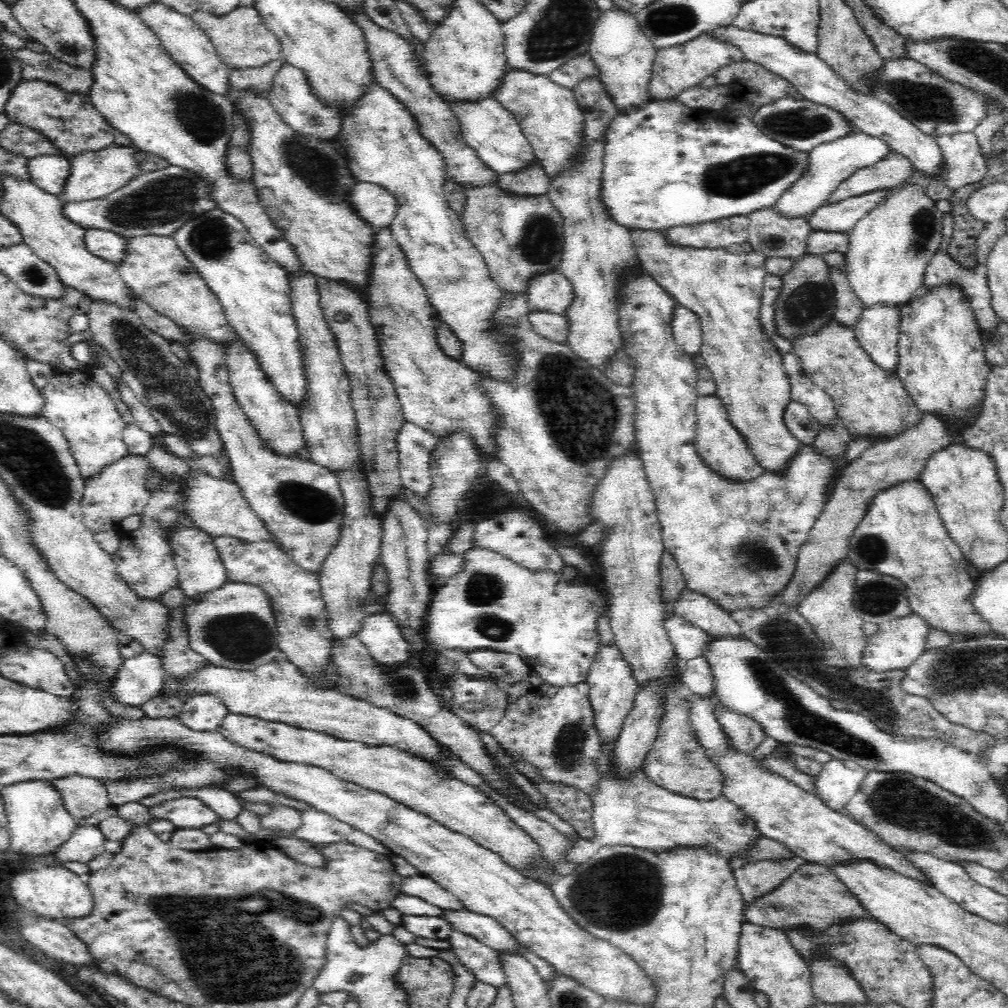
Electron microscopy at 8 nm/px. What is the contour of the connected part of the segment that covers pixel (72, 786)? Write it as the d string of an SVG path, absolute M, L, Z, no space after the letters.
M74 773L48 781L74 820L86 820L113 806L106 789L94 777Z

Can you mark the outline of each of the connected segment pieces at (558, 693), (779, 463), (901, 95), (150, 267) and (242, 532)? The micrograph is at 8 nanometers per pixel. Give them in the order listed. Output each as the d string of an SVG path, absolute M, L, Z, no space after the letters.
M586 682L574 687L557 688L549 683L541 688L532 689L526 696L518 698L514 704L506 708L502 720L489 732L505 752L512 758L514 764L528 765L534 774L535 784L561 784L573 790L579 790L594 800L600 794L600 782L603 776L601 764L602 744L594 728L594 711L589 700L589 686Z
M631 231L634 246L642 261L646 276L653 279L678 304L690 308L700 317L703 332L703 345L700 354L706 367L714 373L717 384L717 397L726 408L728 422L741 435L750 451L751 458L763 470L771 474L786 476L792 470L794 460L802 454L803 443L785 422L786 408L793 401L792 381L786 371L784 356L777 346L763 332L759 321L759 308L763 293L763 283L767 276L765 259L748 242L737 246L716 248L716 250L675 250L665 244L664 232Z
M914 59L892 60L884 64L884 78L878 82L876 96L912 124L918 125L922 132L935 137L972 131L990 117L988 102L983 95Z
M144 236L130 240L130 256L118 264L125 282L152 310L171 320L184 333L199 342L209 342L226 353L230 346L241 342L232 328L226 311L214 290L186 258L177 242L170 236Z
M200 472L198 484L194 484L188 493L192 495L188 511L194 521L193 526L197 526L200 530L206 531L214 537L234 536L246 541L270 539L262 523L259 522L259 518L253 513L242 494L242 489L233 480L219 479Z

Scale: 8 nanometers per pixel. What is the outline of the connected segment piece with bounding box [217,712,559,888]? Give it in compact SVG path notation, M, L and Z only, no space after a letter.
M231 712L217 729L228 740L262 751L277 760L316 764L364 788L387 794L391 799L435 820L444 828L466 836L498 856L508 868L539 886L550 888L559 877L552 873L553 868L548 865L544 847L518 825L492 795L488 795L482 787L452 776L439 760L429 760L410 749L340 740L322 732L304 730L246 713Z

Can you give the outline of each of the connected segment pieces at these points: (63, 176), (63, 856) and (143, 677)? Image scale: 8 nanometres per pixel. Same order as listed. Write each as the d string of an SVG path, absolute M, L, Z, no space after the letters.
M59 153L36 156L30 160L30 169L32 184L60 198L66 194L73 172L70 158Z
M77 826L69 842L66 842L66 844L58 850L56 862L62 865L70 862L88 864L88 862L94 860L96 856L104 854L105 840L106 836L98 826Z
M140 652L125 660L117 682L110 688L114 698L134 706L155 698L167 686L163 660L148 652Z

